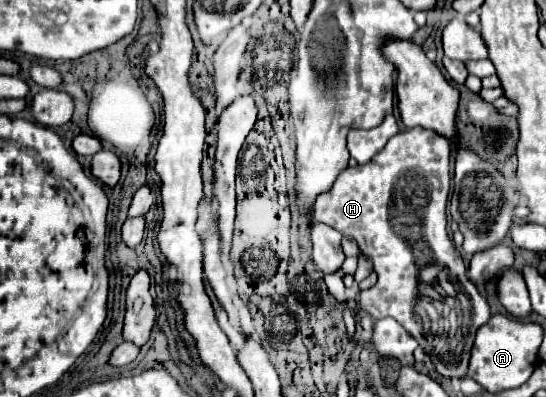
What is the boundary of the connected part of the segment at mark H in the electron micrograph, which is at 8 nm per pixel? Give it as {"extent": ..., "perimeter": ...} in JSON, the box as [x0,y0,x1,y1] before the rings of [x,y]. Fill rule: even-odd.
{"extent":[314,129,490,377],"perimeter":[[[408,129],[394,135],[386,147],[366,165],[346,167],[330,191],[320,193],[314,203],[314,219],[322,221],[344,237],[352,237],[360,251],[372,259],[378,283],[360,291],[360,307],[372,319],[394,317],[428,351],[442,377],[466,377],[474,335],[490,319],[490,307],[466,275],[464,261],[446,229],[446,203],[450,189],[448,161],[450,143],[428,129]],[[436,263],[448,269],[466,291],[472,311],[462,321],[448,321],[444,329],[420,327],[414,307],[420,285],[420,265]]]}

